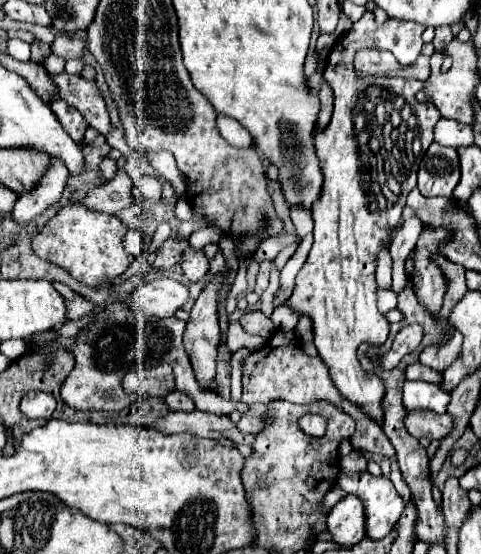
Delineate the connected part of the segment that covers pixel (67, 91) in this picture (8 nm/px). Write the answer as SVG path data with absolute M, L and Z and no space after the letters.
M67 72L49 74L49 78L57 86L57 96L77 108L91 128L99 130L101 134L109 132L109 114L95 82L83 80L81 76L71 76Z

